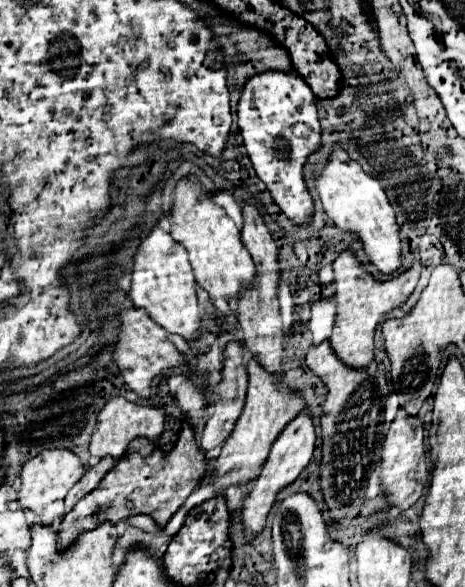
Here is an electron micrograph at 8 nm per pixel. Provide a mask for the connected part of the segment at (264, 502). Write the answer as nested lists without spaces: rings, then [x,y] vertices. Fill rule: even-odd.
[[[302,412],[284,428],[284,432],[274,442],[270,456],[262,468],[262,474],[254,482],[254,488],[242,506],[242,524],[244,524],[244,532],[246,532],[248,540],[254,540],[266,528],[266,520],[268,520],[268,514],[270,514],[274,502],[276,502],[276,494],[282,488],[286,488],[288,484],[292,484],[300,476],[300,472],[308,466],[312,452],[314,452],[314,440],[316,440],[316,434],[314,434],[312,418],[306,412]]]

